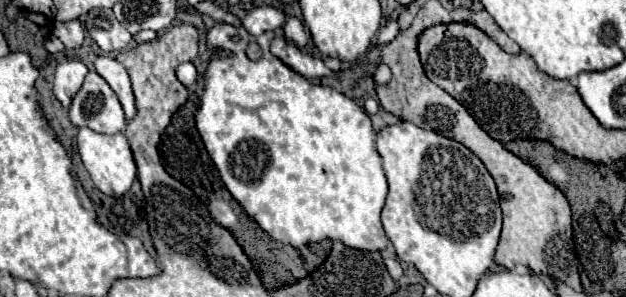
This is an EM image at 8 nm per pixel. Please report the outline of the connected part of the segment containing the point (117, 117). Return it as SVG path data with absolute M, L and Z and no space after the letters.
M93 69L69 107L69 119L75 127L89 127L97 133L119 133L127 125L117 95Z

